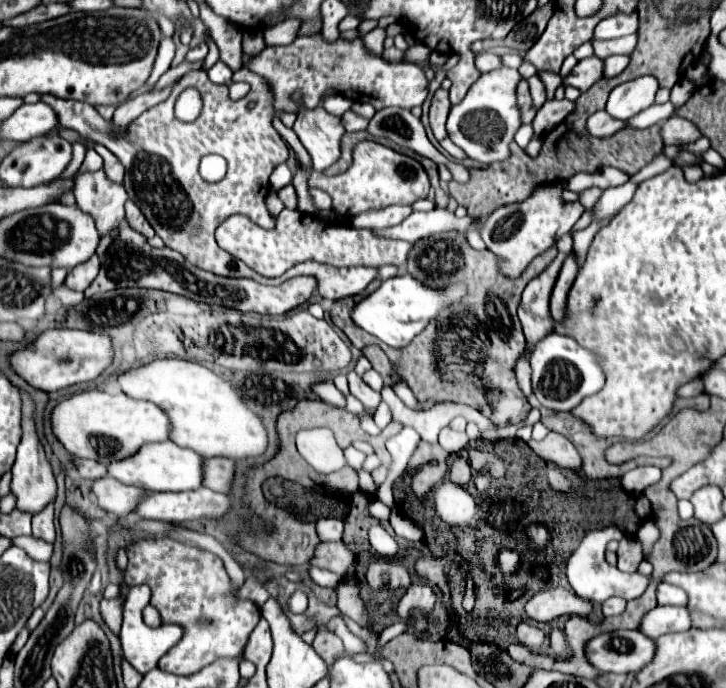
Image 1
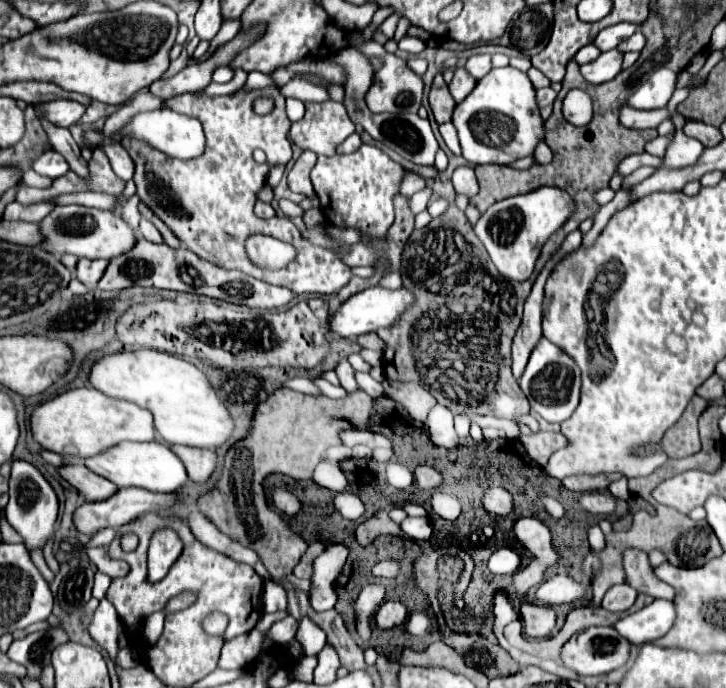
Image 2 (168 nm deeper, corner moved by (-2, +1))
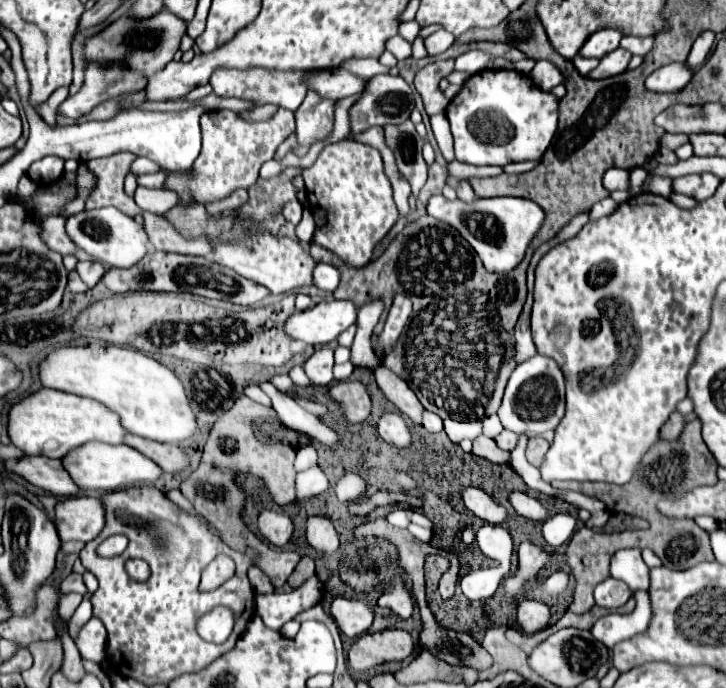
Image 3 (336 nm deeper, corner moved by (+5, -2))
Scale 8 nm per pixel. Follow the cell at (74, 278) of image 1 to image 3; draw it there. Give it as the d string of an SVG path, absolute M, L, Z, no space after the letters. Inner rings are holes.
M80 261L76 271L80 273L82 281L88 285L88 287L94 287L106 273L106 269L100 265L100 263L92 263L92 261Z

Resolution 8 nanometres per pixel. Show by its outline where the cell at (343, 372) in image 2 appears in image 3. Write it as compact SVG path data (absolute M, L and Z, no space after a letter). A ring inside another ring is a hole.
M322 347L312 357L308 357L302 367L312 385L330 385L334 381L332 377L334 351L330 347Z

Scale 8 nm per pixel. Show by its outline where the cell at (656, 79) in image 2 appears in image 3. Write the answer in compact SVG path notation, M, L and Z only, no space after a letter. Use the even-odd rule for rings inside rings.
M668 63L668 65L658 67L648 76L645 87L648 87L650 91L660 91L660 93L680 91L688 83L692 73L694 71L688 67L688 63Z

